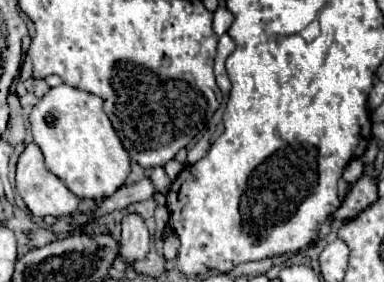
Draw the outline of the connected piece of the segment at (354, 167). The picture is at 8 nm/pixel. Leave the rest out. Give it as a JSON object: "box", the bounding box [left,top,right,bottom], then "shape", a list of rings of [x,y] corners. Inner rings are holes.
{"box":[343,159,363,183],"shape":[[[353,159],[347,167],[345,167],[345,173],[343,173],[343,179],[347,183],[355,183],[359,177],[363,175],[363,163],[359,159]]]}

